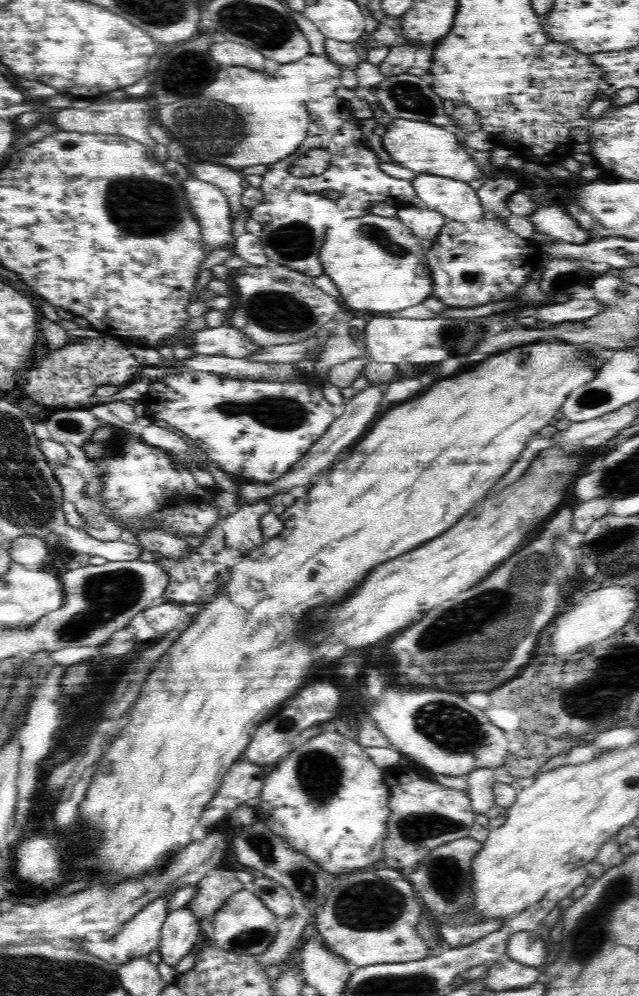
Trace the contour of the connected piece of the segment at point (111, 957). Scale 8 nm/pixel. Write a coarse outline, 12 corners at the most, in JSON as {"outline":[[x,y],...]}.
{"outline":[[175,892],[145,904],[111,939],[81,947],[117,965],[149,955]]}

